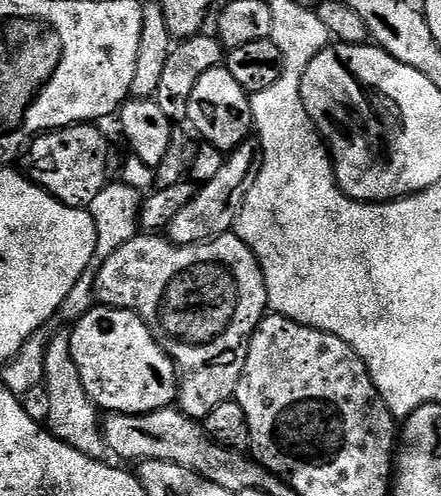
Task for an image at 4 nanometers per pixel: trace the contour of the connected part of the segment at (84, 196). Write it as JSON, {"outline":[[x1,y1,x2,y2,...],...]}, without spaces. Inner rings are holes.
{"outline":[[79,124,37,135,25,151,26,177,65,206,88,208,108,184,106,169,110,166,110,146,98,128,94,124]]}

